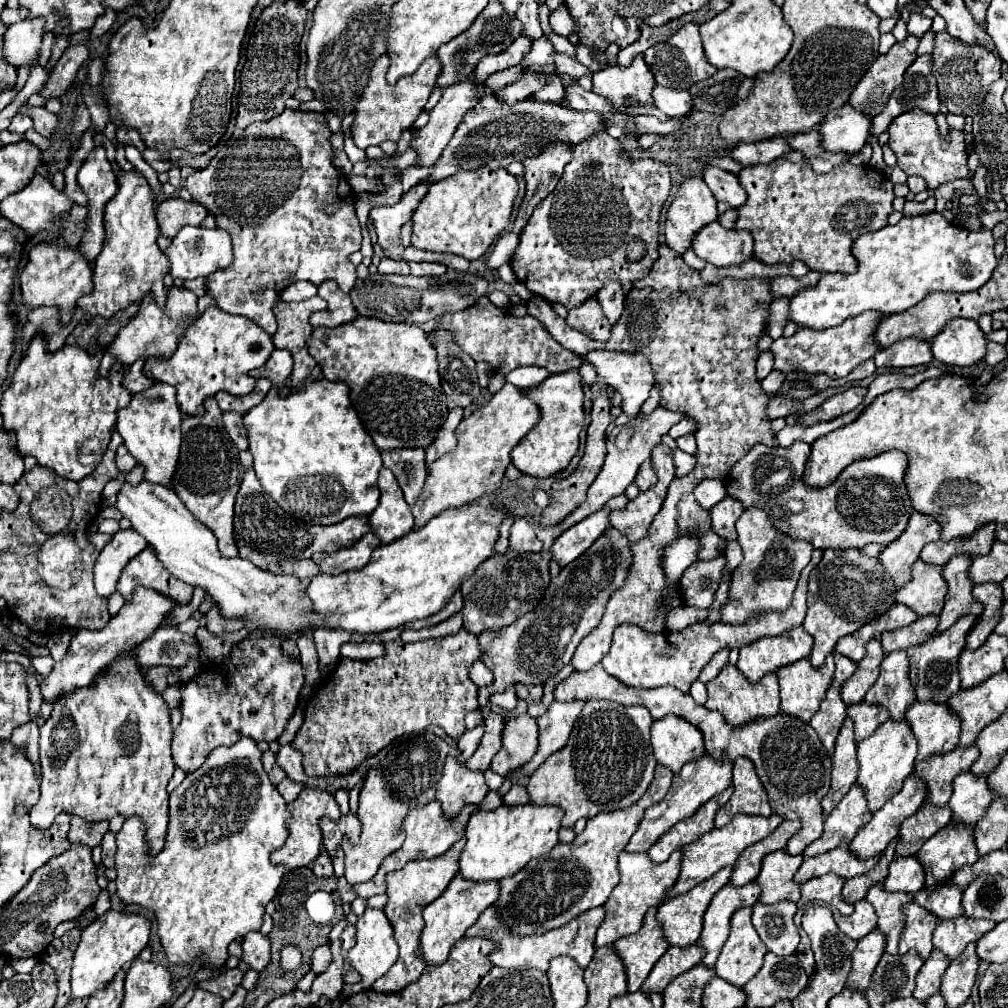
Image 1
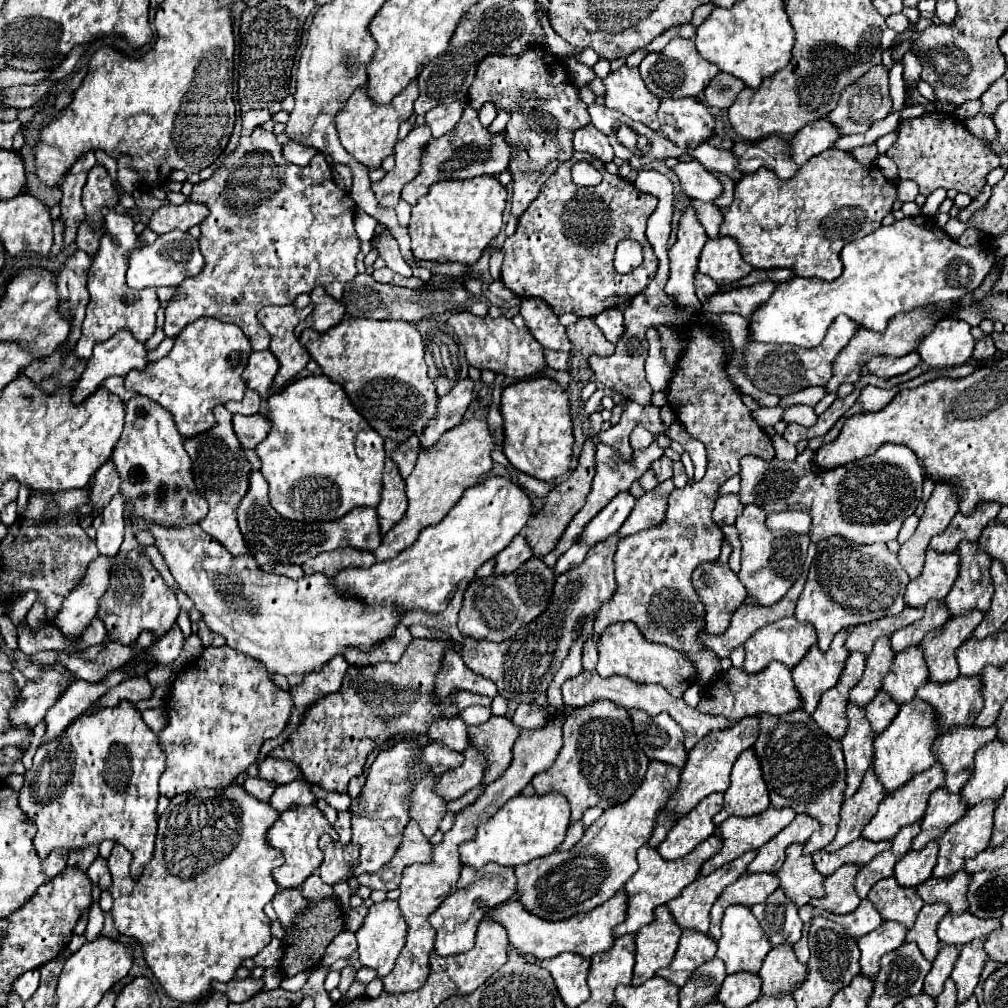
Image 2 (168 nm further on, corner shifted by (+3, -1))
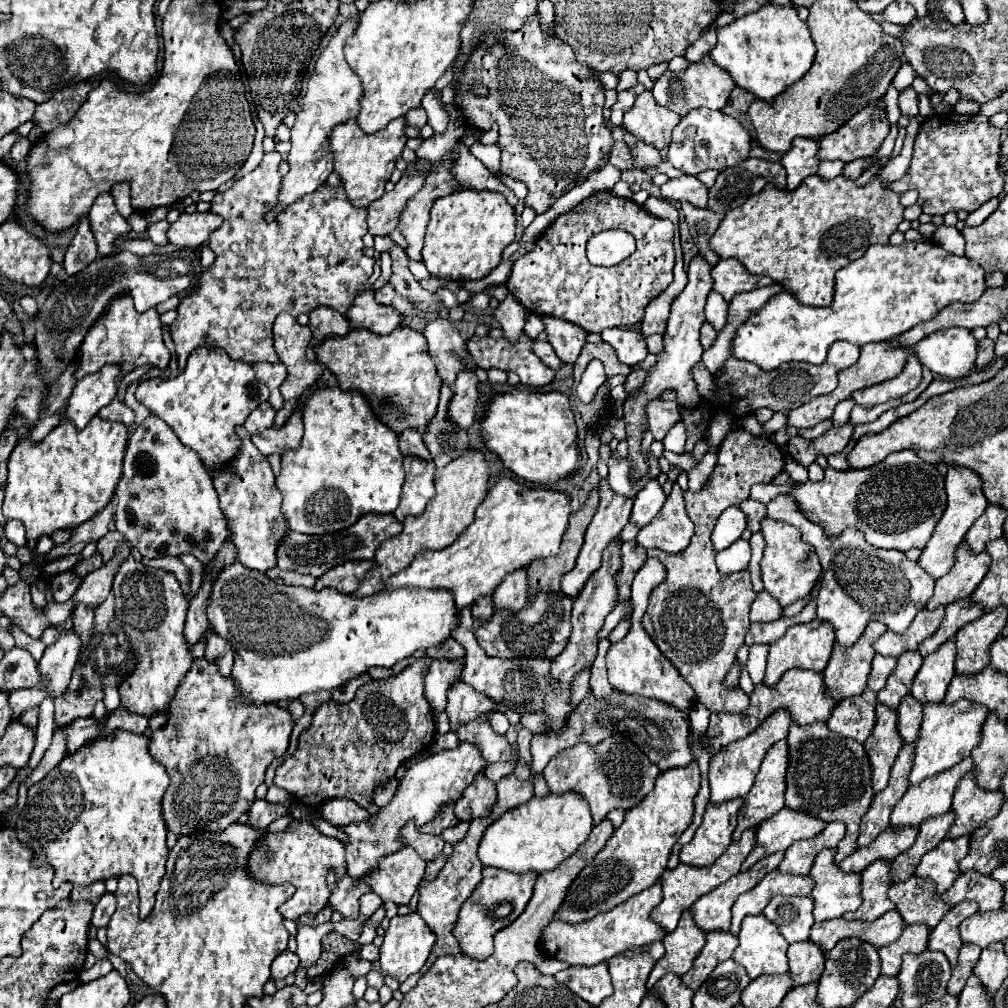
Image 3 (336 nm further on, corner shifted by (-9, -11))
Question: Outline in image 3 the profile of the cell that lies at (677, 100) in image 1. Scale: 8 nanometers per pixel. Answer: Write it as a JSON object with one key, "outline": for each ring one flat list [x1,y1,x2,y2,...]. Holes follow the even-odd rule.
{"outline":[[698,108,694,112,690,112,688,116,684,116,680,120,678,128,674,128,666,160,676,170,680,170,688,176,696,176,704,170,720,172,734,164,740,164,742,160,748,158,750,150,752,150,752,138,738,120,734,120,732,116,728,116,720,110,716,112,716,110,708,110,708,108]]}

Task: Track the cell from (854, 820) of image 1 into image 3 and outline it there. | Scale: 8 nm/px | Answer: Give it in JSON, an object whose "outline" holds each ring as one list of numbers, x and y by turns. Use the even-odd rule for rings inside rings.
{"outline":[[904,744,894,762,888,786,874,796,870,810,862,818,858,846,870,844,882,830,886,830,890,826,890,812,892,812,894,804,904,796,904,792,910,784,908,778,910,778,912,760,914,760,914,744]]}

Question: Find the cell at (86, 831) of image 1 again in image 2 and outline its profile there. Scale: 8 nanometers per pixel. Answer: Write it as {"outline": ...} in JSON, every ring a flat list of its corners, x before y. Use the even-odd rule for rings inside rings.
{"outline":[[90,844,90,846,84,846,84,848,74,848,68,854,66,866,77,867,86,872,96,856,98,856,98,844]]}

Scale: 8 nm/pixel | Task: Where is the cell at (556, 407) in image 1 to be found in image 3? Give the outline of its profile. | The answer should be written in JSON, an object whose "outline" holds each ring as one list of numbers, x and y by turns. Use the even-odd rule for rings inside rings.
{"outline":[[514,388,506,394,494,394,480,424,480,434,484,446,494,452,512,474,532,484,554,484,570,476,578,462,576,422,570,400,562,392]]}

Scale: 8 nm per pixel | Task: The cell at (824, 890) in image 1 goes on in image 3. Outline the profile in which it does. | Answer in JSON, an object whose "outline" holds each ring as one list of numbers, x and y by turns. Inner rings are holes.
{"outline":[[876,860,862,872,862,906,856,912,848,912,848,920,876,920,888,910,896,908,888,898,890,888,890,862]]}

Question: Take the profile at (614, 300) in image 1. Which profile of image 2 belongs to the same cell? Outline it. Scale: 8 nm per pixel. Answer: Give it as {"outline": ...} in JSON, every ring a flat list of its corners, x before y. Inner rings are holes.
{"outline":[[608,308,608,310,604,310,602,314,598,314,594,320,596,320,598,328,604,332,604,336,606,336,612,344,616,344,618,338,620,338,620,334,622,334,622,330,624,330,622,310,620,310,620,308]]}

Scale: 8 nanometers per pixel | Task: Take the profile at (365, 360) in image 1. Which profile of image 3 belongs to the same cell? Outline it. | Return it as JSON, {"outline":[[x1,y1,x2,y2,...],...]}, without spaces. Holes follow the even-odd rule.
{"outline":[[398,326,394,332,384,334,384,336,374,334,370,330,350,330,342,338,322,340,320,344,316,344,314,350,316,350,318,362,322,362,338,378,338,386,342,390,362,392,370,400,372,410,378,416,378,420,382,420,394,432,402,432,406,428,424,432,426,424,434,418,438,400,440,400,442,380,436,374,434,360,430,360,430,354,426,352,426,338,420,332,416,332,408,326]]}

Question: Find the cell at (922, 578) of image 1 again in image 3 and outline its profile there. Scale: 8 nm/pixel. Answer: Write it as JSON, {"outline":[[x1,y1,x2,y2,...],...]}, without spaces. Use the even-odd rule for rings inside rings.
{"outline":[[962,542,958,546,956,564,952,566,952,570,946,576,936,580,934,596,930,598,930,604,926,604,926,608,934,610,940,604,946,606,954,600,968,598,976,590,976,586,982,582,982,578,986,576,988,568,990,568,990,556,988,556,988,552,974,554,970,550,972,548,966,542]]}

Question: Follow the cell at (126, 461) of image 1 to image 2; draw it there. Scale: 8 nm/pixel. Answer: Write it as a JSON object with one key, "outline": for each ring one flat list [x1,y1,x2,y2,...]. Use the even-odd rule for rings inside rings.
{"outline":[[108,460,106,464,100,466,100,470,96,472,96,482,92,486,92,496,90,496,90,504,94,506,96,512,100,512,106,502,110,502,110,498,120,490,120,474,116,472,116,464,114,460]]}

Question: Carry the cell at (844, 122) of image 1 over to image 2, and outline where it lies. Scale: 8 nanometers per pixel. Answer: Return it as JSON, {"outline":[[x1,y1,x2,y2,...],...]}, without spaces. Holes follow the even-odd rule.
{"outline":[[820,118,818,122,806,124,792,140,792,150,794,150,794,160,798,162,798,166,806,164,808,158,828,150,834,146,834,142,840,138,840,130,828,120,828,118]]}

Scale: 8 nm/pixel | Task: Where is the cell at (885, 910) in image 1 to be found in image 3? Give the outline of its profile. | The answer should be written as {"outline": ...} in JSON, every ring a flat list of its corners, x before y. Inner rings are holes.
{"outline":[[910,876,904,882,892,884,888,896,896,902,896,910,906,924,924,922,934,928,950,906,936,892,936,884,930,878]]}

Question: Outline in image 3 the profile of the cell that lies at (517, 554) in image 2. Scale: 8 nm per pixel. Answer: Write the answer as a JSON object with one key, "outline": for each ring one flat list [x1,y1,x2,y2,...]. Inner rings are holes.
{"outline":[[512,572,506,576,506,580,498,586,498,592,494,592,492,602,496,610,510,610,518,612,526,604,528,596,528,584,526,584,526,572]]}

